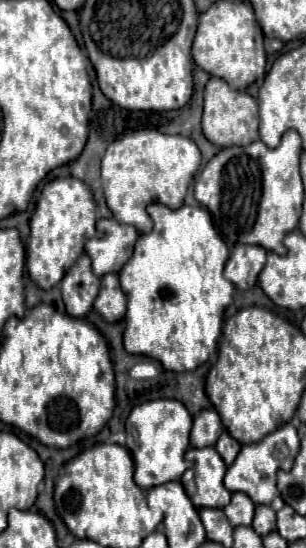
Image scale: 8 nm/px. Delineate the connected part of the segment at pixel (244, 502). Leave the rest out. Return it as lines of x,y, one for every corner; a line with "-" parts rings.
235,492
231,496
229,506
223,508
227,520
235,526
251,526
251,520
255,516
255,504
249,496
245,496
243,492

